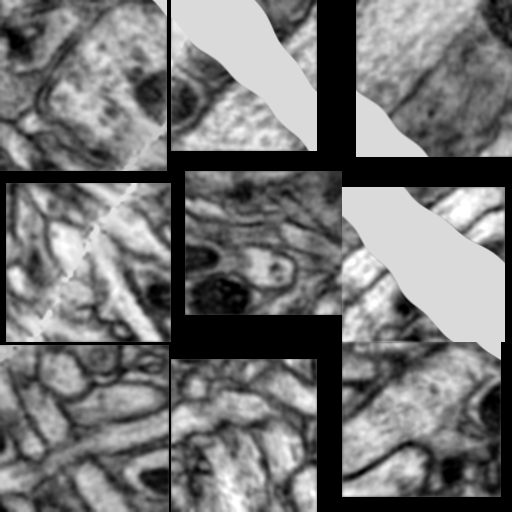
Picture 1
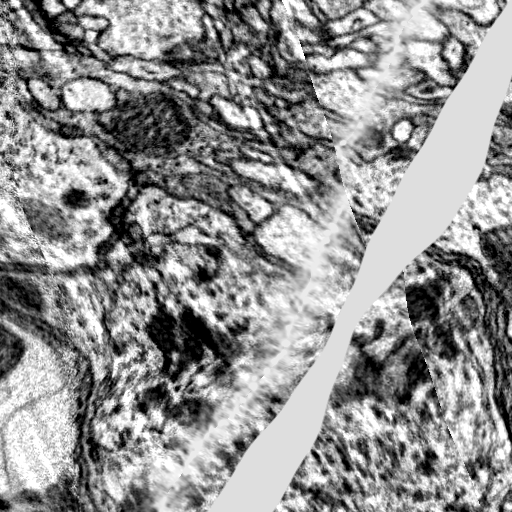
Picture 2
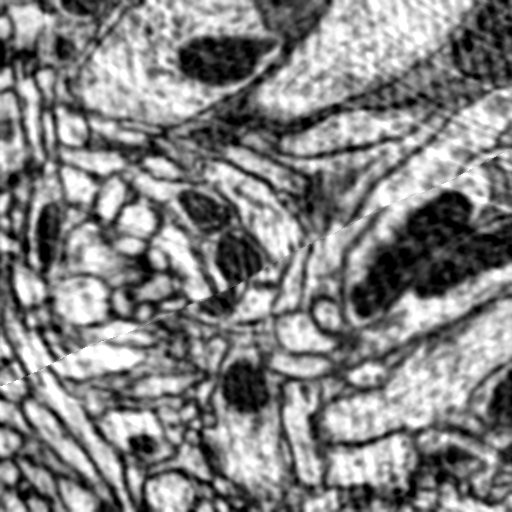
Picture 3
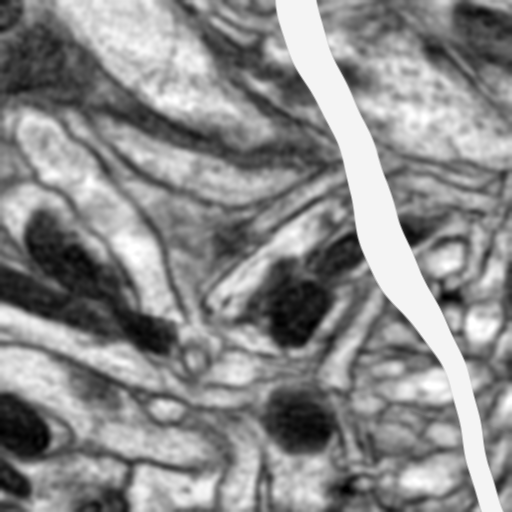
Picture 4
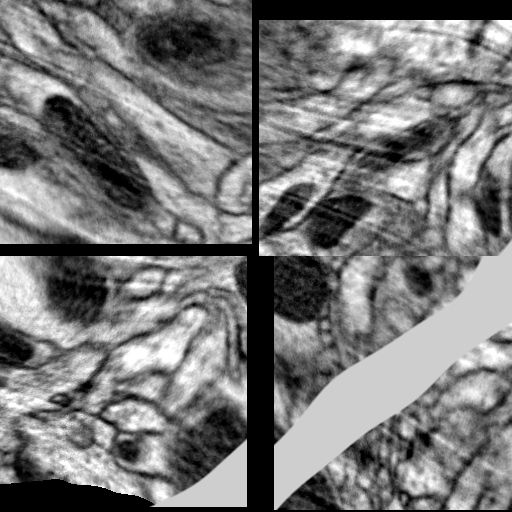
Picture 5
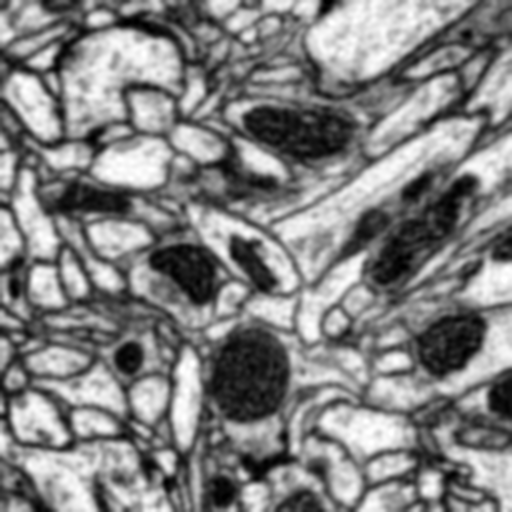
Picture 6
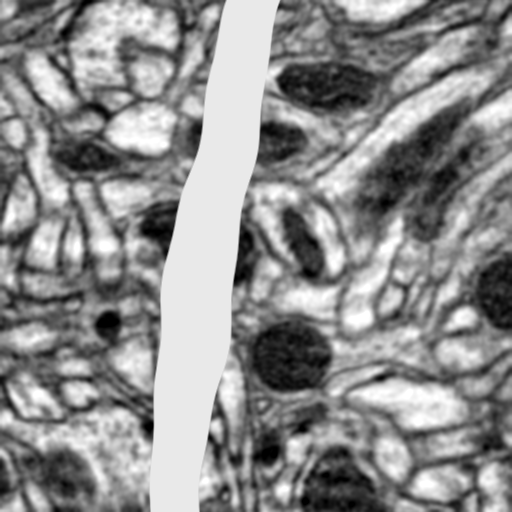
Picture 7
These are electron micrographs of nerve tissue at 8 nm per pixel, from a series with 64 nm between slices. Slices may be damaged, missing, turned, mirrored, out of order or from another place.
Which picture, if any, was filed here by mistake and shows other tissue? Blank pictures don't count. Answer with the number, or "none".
2

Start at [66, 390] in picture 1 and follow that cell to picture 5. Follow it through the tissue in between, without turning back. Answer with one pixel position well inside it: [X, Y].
[466, 236]

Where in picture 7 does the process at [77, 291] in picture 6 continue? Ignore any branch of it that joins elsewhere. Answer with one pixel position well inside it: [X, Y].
[72, 260]

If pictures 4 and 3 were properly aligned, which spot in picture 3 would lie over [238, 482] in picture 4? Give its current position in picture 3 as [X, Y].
[310, 455]

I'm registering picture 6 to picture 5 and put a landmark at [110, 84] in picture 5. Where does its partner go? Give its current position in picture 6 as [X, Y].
[396, 168]

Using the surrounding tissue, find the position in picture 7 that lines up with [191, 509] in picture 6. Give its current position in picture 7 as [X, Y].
[241, 471]

